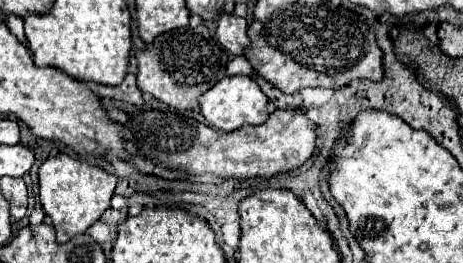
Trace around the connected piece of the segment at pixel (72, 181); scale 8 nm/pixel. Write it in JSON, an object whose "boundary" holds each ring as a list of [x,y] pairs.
{"boundary":[[[65,153],[45,159],[45,163],[39,167],[39,199],[43,211],[53,221],[59,243],[65,243],[73,235],[85,233],[101,217],[101,213],[109,207],[115,183],[117,179],[113,173],[107,173],[97,165],[73,159]]]}

